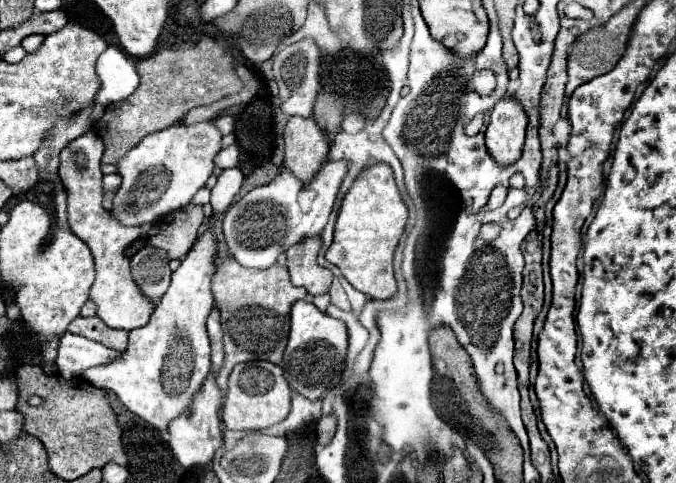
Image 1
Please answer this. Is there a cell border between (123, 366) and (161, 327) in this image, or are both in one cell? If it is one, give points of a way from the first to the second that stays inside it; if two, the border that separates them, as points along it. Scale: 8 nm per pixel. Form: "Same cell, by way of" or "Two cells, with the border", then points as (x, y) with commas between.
Same cell, by way of (154, 359)

